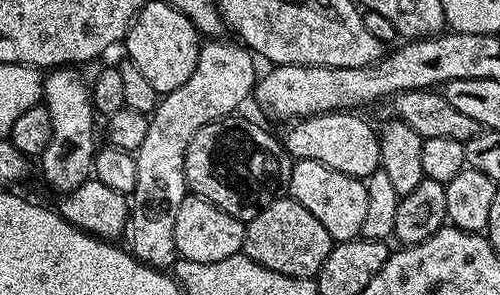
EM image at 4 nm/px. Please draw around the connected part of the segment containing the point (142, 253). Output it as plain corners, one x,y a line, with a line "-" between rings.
209,39
202,44
201,54
195,63
195,71
191,71
191,79
187,79
183,87
175,87
175,91
164,94
158,100
157,107
149,119
147,136
135,150
137,162
135,163
135,187
131,194
131,228
127,233
130,246
128,245
128,248
137,260
153,270
172,270
179,260
175,247
175,215
179,215
179,203
183,203
187,195
185,152
187,143
191,141
191,135
195,135
195,131
199,131
199,127
207,123
220,121
223,117
236,114
240,110
237,108
248,97
250,100
251,92
259,77
259,73
253,70
254,54
246,48
239,49
235,45
227,45
224,41

